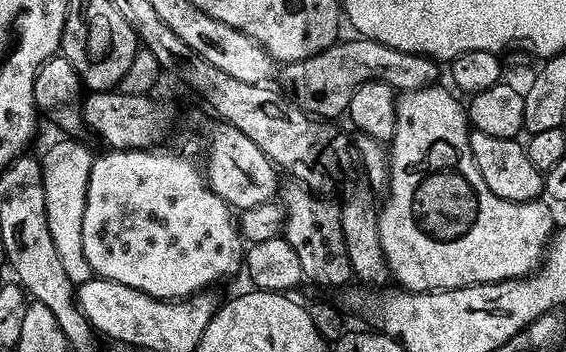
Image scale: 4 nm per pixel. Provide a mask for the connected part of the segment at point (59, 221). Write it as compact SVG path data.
M61 139L46 154L41 154L42 178L44 179L44 207L48 211L48 231L52 231L52 243L56 243L56 252L60 254L60 263L72 279L75 287L83 285L92 275L88 259L84 259L84 203L88 195L88 175L92 171L95 154L78 139Z

